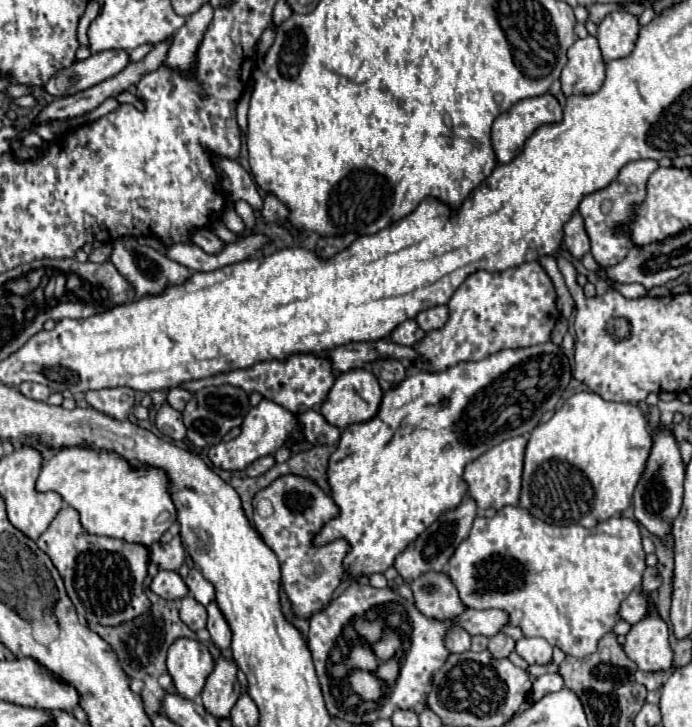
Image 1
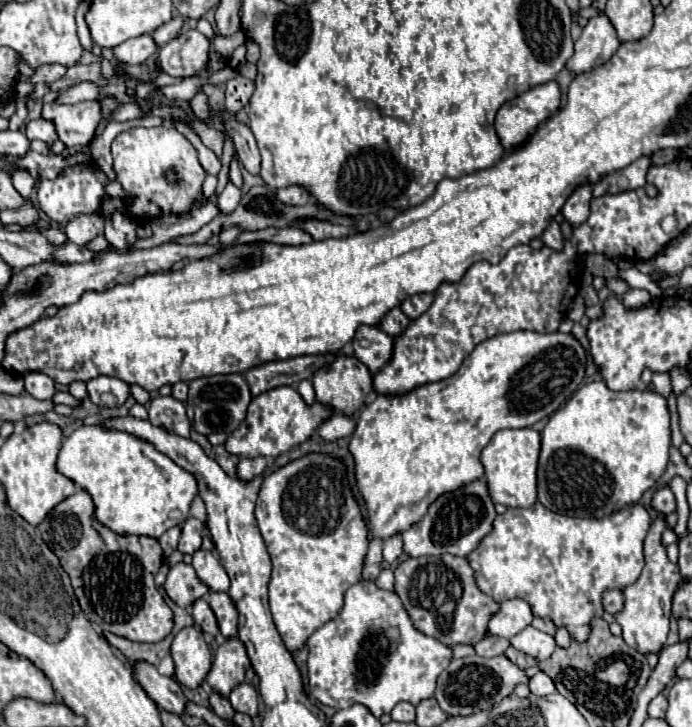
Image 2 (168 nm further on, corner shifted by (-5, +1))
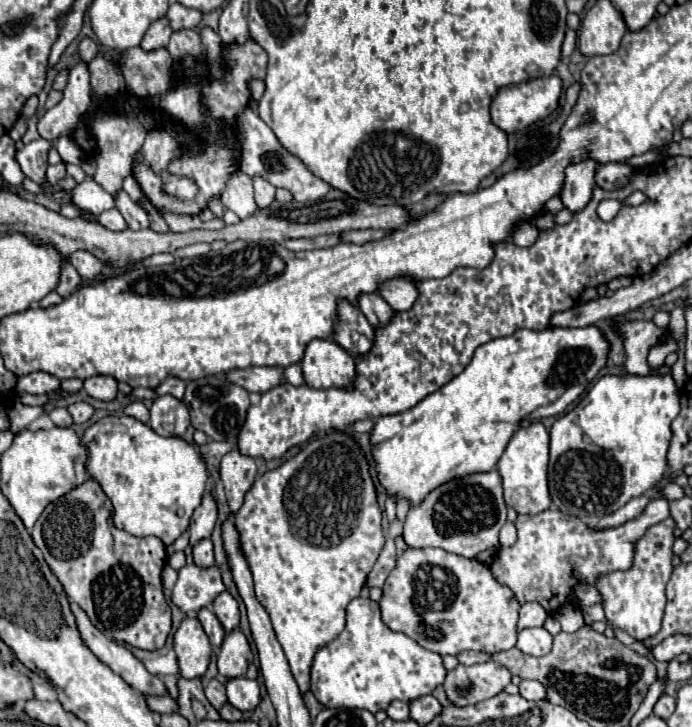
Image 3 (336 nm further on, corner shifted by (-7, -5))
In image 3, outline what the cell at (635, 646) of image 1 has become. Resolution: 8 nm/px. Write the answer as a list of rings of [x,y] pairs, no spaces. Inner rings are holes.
[[[668,517],[662,523],[652,525],[634,543],[634,563],[626,571],[612,571],[596,579],[596,589],[602,595],[602,607],[612,627],[626,631],[634,639],[646,639],[660,631],[664,605],[666,605],[666,583],[672,575],[672,543],[674,543],[674,519]]]

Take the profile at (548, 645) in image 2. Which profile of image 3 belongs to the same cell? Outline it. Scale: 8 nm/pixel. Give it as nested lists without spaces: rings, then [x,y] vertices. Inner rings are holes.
[[[530,627],[518,633],[516,647],[526,655],[546,655],[552,649],[552,635],[544,627]]]

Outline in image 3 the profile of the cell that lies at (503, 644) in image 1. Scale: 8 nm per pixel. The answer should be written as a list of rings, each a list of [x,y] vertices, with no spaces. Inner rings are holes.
[[[462,651],[460,655],[456,655],[458,657],[458,661],[462,663],[462,665],[474,665],[474,663],[484,663],[484,661],[488,661],[490,657],[488,655],[484,655],[484,653],[480,653],[480,651]]]

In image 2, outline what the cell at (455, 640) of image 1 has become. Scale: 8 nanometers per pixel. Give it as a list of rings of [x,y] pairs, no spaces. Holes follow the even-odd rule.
[[[444,553],[442,557],[408,557],[398,565],[394,575],[394,591],[402,599],[414,625],[448,647],[478,643],[486,635],[490,615],[498,611],[498,603],[474,585],[472,569],[464,557],[454,557],[450,553]]]

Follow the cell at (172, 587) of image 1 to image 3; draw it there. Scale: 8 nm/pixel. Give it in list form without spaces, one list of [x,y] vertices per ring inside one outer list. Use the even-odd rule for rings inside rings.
[[[184,565],[178,571],[178,581],[172,589],[170,599],[184,613],[190,613],[190,611],[198,611],[202,607],[212,605],[214,597],[224,589],[226,587],[222,583],[218,565],[212,565],[212,567]]]

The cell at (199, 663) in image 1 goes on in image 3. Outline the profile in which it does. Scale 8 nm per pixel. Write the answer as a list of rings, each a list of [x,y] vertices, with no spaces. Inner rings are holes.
[[[184,617],[174,633],[174,651],[180,663],[180,675],[186,679],[202,677],[208,669],[212,647],[196,617]]]

